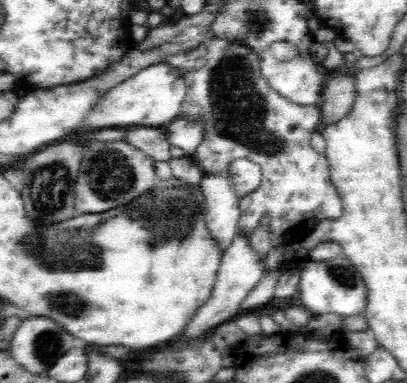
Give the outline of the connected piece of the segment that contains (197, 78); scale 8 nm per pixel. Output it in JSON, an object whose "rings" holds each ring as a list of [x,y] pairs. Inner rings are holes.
{"rings":[[[210,37],[202,45],[199,45],[197,49],[191,49],[187,51],[180,51],[177,54],[165,55],[165,62],[177,69],[181,70],[183,73],[183,79],[186,85],[186,96],[182,103],[182,111],[180,112],[179,119],[198,119],[204,123],[203,128],[203,141],[201,145],[195,149],[195,153],[191,158],[195,163],[203,169],[206,173],[211,175],[219,175],[223,171],[227,171],[230,163],[232,161],[238,160],[239,158],[247,158],[255,162],[262,169],[262,180],[260,181],[259,187],[247,193],[245,197],[239,200],[239,211],[240,216],[238,219],[238,231],[239,235],[247,237],[248,239],[258,231],[259,228],[267,228],[268,239],[271,240],[272,247],[277,247],[277,245],[287,245],[295,247],[298,242],[300,242],[303,237],[307,235],[315,226],[320,224],[323,220],[338,220],[341,217],[343,206],[340,200],[340,195],[337,193],[335,186],[330,180],[330,169],[328,166],[328,161],[326,160],[326,154],[317,153],[311,143],[311,136],[313,132],[319,131],[321,127],[320,118],[320,108],[313,105],[299,105],[295,102],[290,102],[287,98],[284,98],[282,94],[275,91],[267,80],[262,76],[260,72],[260,66],[258,63],[258,58],[254,52],[239,46],[238,44],[231,43],[226,40],[220,40],[218,37]],[[263,219],[267,219],[267,225],[262,225]]]}

